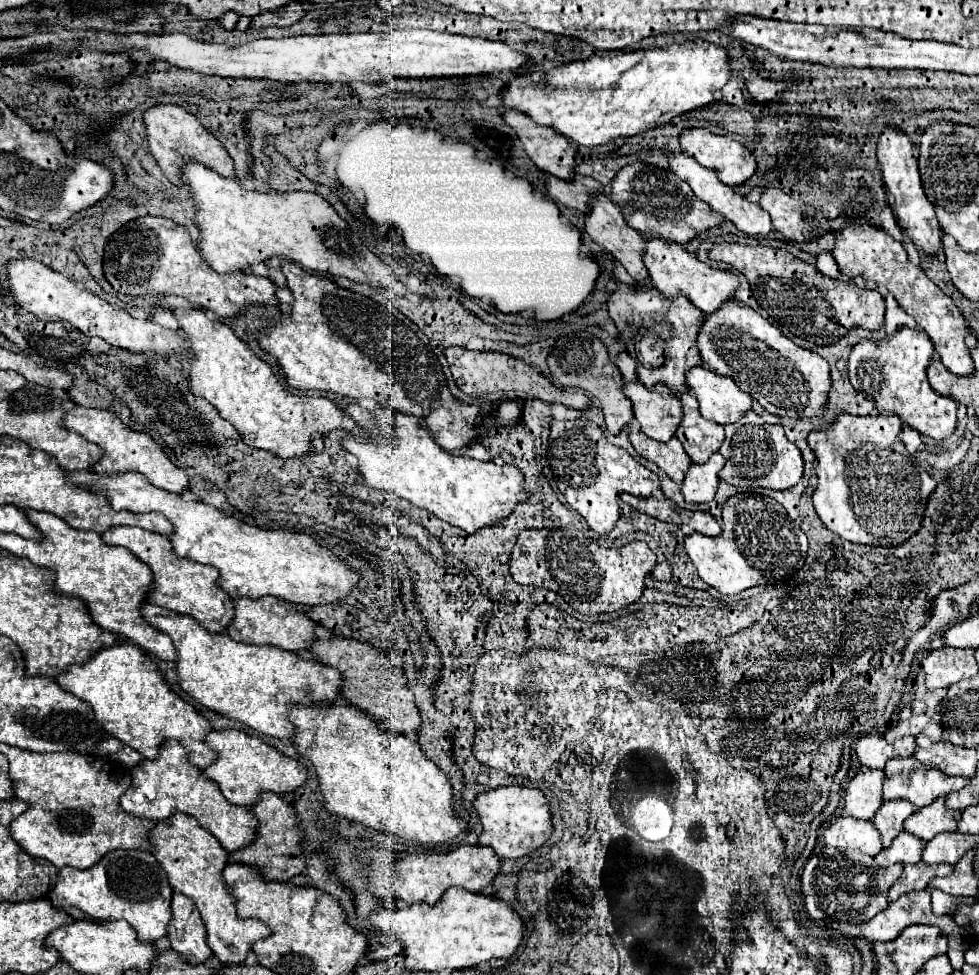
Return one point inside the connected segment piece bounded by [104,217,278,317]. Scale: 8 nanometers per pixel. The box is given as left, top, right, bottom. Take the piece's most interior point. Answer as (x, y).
(153, 255)

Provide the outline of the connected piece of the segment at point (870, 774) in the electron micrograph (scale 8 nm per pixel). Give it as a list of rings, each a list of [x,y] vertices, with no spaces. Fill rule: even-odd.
[[[858,771],[844,789],[844,811],[856,819],[872,819],[882,805],[882,771]]]

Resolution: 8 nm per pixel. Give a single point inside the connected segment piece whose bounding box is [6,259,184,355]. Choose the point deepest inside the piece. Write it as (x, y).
(50, 296)

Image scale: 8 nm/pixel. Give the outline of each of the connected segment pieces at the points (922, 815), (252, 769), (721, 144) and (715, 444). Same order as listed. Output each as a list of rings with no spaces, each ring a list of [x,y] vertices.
[[[944,797],[932,801],[922,809],[916,809],[908,821],[904,821],[904,831],[920,837],[922,841],[930,841],[938,833],[956,831],[956,821],[960,819],[960,811],[952,811],[944,805]]]
[[[238,729],[210,731],[206,735],[204,743],[218,753],[218,759],[212,765],[204,767],[202,771],[204,771],[204,775],[208,779],[212,779],[212,781],[218,783],[222,795],[232,805],[244,805],[244,807],[248,807],[264,791],[290,793],[296,787],[304,785],[304,781],[306,781],[306,767],[300,761],[282,755],[272,745],[266,745],[258,737],[250,737],[244,731],[238,731]]]
[[[692,127],[692,129],[682,129],[680,133],[680,147],[686,155],[694,157],[702,167],[712,169],[718,173],[718,179],[730,187],[744,183],[748,177],[752,177],[754,169],[756,169],[756,161],[754,155],[736,139],[728,137],[728,135],[716,135],[710,133],[704,127]]]
[[[682,393],[680,401],[684,421],[680,421],[680,433],[676,433],[676,437],[694,463],[706,463],[708,457],[720,449],[724,427],[716,425],[716,421],[704,419],[698,411],[698,401],[690,393]]]

